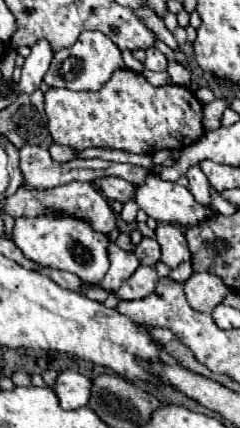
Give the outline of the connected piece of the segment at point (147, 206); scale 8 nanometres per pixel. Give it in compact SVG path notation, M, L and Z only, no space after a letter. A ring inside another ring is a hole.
M147 177L135 187L133 199L149 217L159 223L179 223L183 227L205 219L211 209L195 203L187 187L159 177Z

